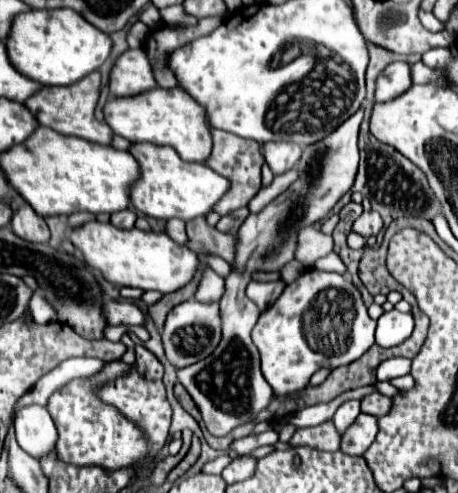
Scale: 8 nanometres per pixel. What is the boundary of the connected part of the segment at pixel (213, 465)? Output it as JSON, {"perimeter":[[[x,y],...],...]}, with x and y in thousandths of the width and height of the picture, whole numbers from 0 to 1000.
{"perimeter":[[[483,923],[483,927],[465,931],[465,935],[456,935],[456,939],[443,947],[443,955],[448,955],[448,959],[483,959],[504,935],[509,935],[509,931],[504,931],[500,923]]]}

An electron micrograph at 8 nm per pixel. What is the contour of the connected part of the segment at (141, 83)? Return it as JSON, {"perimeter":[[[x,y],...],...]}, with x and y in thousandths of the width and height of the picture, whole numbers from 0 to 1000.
{"perimeter":[[[277,99],[242,140],[238,181],[251,197],[290,197],[347,176],[312,99]]]}

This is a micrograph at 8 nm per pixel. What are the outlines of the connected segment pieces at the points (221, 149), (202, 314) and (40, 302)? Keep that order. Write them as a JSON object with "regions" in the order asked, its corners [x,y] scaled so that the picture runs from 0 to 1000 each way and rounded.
{"regions":[[[[461,262],[461,270],[465,270],[465,310],[461,310],[452,335],[504,367],[500,391],[491,391],[491,400],[474,412],[474,424],[469,424],[478,436],[491,436],[522,420],[535,420],[548,408],[548,400],[570,383],[574,318],[566,310],[566,290],[557,290],[557,286],[535,286],[517,274],[504,274],[504,270],[478,266],[478,262]]],[[[426,606],[400,611],[391,619],[382,619],[360,651],[360,667],[356,667],[356,700],[360,700],[360,716],[365,728],[386,744],[408,744],[421,740],[448,724],[456,724],[469,704],[483,692],[483,631],[478,631],[478,615],[434,615]]],[[[85,598],[68,602],[68,611],[63,611],[63,635],[72,639],[72,647],[85,657],[107,655],[107,651],[124,647],[116,623],[94,602],[85,602]]]]}

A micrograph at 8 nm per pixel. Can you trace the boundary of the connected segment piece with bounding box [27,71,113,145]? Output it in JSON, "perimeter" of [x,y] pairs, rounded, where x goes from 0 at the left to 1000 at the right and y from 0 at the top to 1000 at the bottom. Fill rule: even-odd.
{"perimeter":[[[212,144],[212,148],[194,148],[194,156],[181,156],[177,164],[151,176],[98,176],[98,189],[81,189],[81,197],[72,197],[72,205],[63,205],[59,217],[94,258],[107,258],[138,274],[177,278],[199,290],[242,294],[247,286],[242,258],[234,249],[212,245],[207,237],[216,193],[221,193],[221,148]]]}

